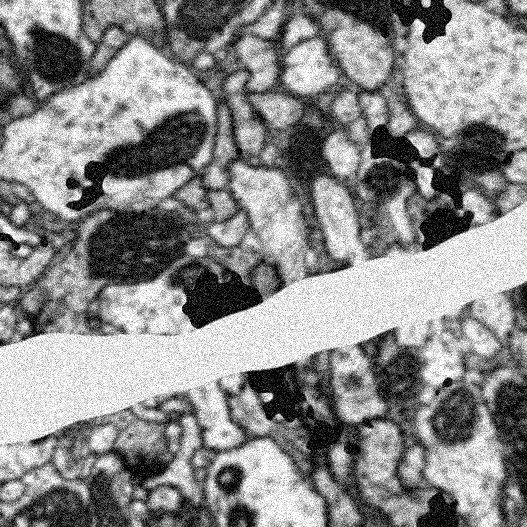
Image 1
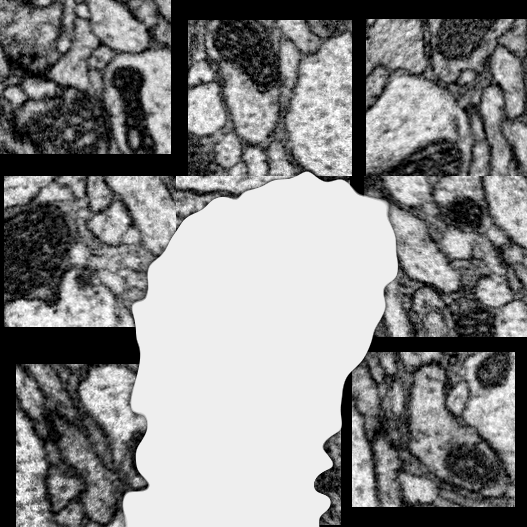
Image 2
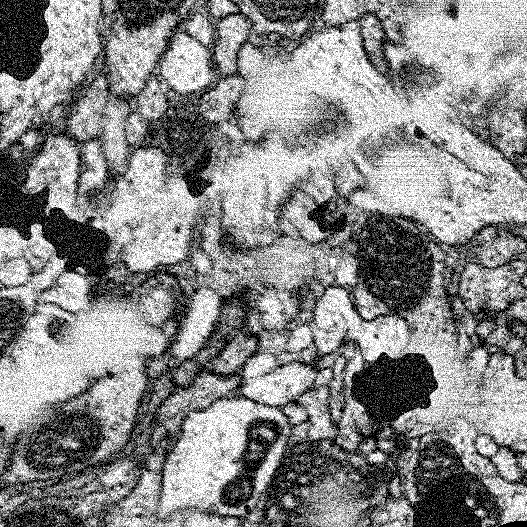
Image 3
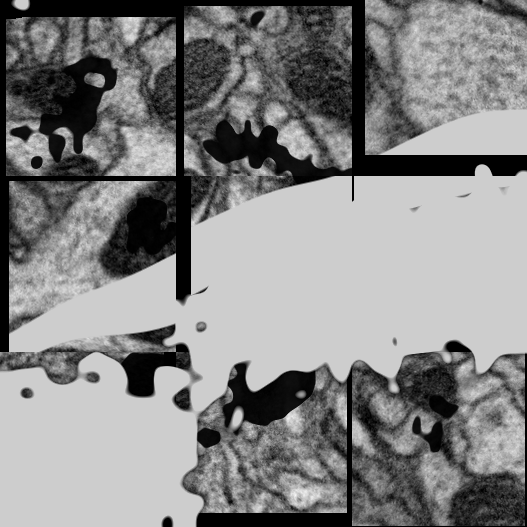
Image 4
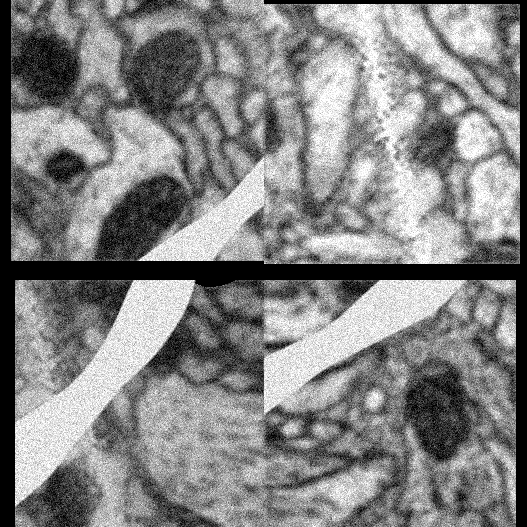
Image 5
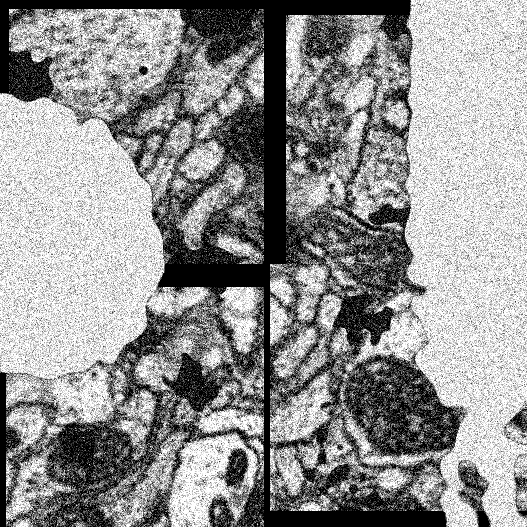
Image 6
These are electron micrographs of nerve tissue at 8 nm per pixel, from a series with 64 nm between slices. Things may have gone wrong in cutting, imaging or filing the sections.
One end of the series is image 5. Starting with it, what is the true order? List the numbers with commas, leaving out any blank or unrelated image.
5, 6, 4, 3, 2, 1

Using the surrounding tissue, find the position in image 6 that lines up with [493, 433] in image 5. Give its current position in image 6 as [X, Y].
[375, 54]

